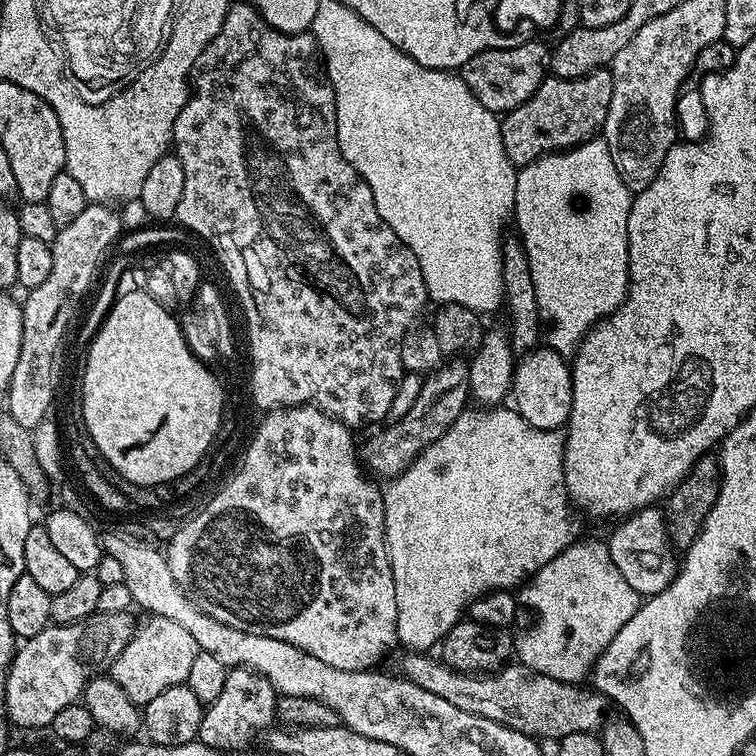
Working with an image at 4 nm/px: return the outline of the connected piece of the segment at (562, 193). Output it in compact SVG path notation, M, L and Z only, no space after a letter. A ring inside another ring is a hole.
M603 138L585 140L583 144L577 144L575 148L563 152L552 152L549 156L538 158L534 162L523 165L516 173L516 193L514 194L514 224L518 229L518 235L524 241L524 249L530 262L530 278L534 278L534 294L538 298L540 318L546 329L547 347L559 352L561 356L568 358L575 353L584 336L598 323L605 320L612 312L617 312L624 305L628 296L630 283L630 261L628 258L628 223L630 222L630 210L632 209L633 193L622 182L622 174L618 174L618 166L614 166L614 158L610 158L608 143Z

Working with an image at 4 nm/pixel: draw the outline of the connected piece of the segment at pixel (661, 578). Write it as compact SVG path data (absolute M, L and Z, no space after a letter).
M659 507L643 508L632 515L623 517L620 524L612 532L612 537L607 537L606 543L610 558L618 571L626 578L627 585L632 586L641 598L657 596L670 586L670 582L678 571L678 560L668 553L670 541L666 521Z

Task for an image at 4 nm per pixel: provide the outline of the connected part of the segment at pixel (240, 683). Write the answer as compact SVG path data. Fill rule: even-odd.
M229 668L222 694L218 694L218 698L204 709L198 738L211 748L223 748L228 754L239 748L248 748L255 742L256 735L260 731L261 735L277 719L277 699L276 687L262 674L252 668Z

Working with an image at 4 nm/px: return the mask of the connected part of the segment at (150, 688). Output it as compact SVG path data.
M153 615L144 619L148 620L141 619L137 623L130 642L110 665L111 675L138 706L148 704L150 698L158 698L158 694L162 694L162 690L170 686L185 683L190 674L190 665L201 651L194 638L190 638L189 632L182 630L178 622L170 622L170 618Z

